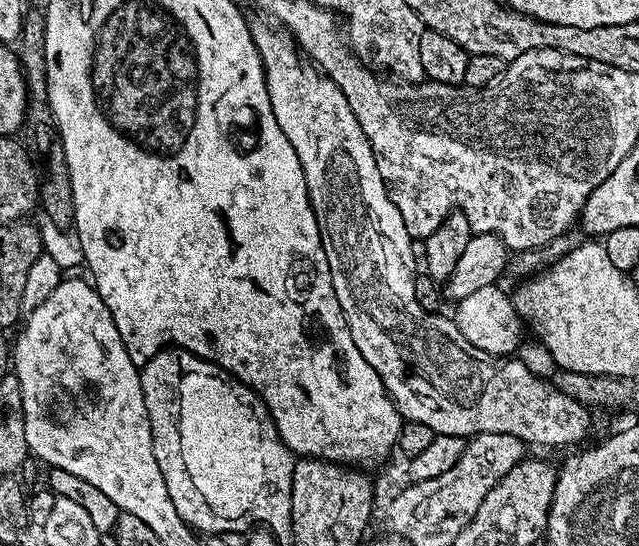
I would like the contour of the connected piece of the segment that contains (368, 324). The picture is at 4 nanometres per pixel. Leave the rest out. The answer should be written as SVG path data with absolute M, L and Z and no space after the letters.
M254 21L251 29L255 48L259 48L265 69L271 112L275 112L279 128L283 128L287 140L291 140L291 148L295 148L301 161L309 203L327 252L327 264L331 268L331 284L335 288L339 308L347 320L351 340L355 340L355 348L359 348L363 360L367 360L367 364L371 364L371 368L375 368L383 380L402 419L427 424L434 434L454 434L463 439L478 434L506 434L515 436L530 447L580 447L580 442L588 436L593 426L589 419L591 410L586 403L563 393L554 383L552 386L544 382L517 356L489 357L479 348L473 347L463 338L452 317L444 318L441 312L428 314L419 308L419 300L415 300L413 295L414 239L410 238L403 224L403 216L399 216L399 208L395 208L385 190L375 152L363 128L359 128L359 120L355 120L355 112L351 112L347 96L343 96L341 89L312 61L303 57L288 30L266 22Z

